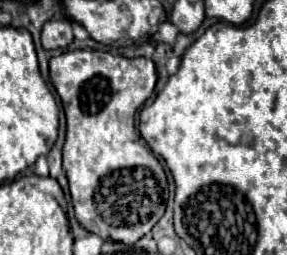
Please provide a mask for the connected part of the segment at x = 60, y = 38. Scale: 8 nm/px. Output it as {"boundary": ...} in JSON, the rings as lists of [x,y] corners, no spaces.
{"boundary":[[[47,21],[41,31],[43,49],[65,49],[73,41],[71,25],[65,21]]]}

